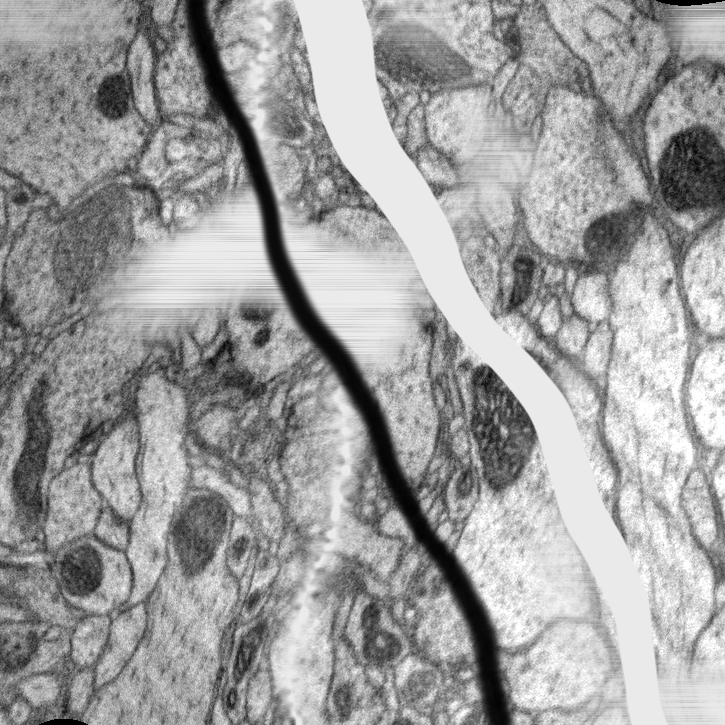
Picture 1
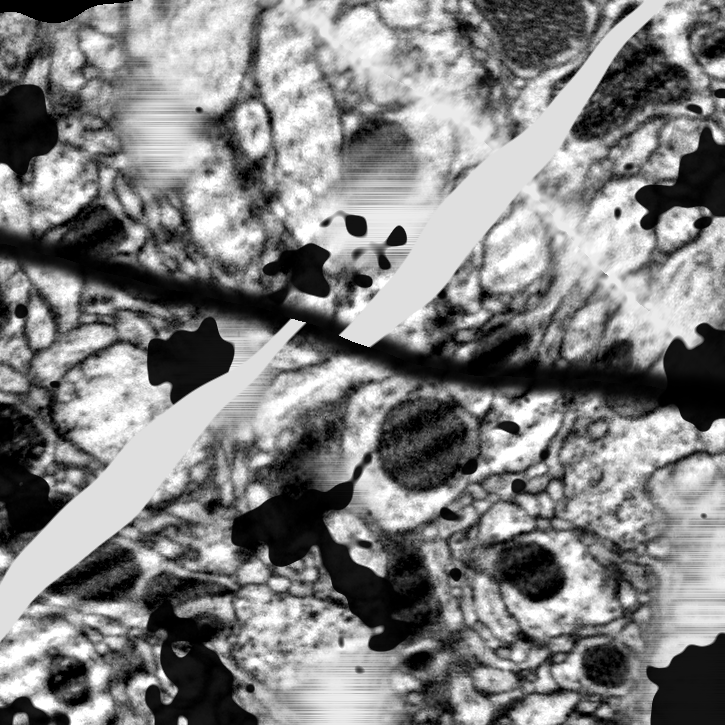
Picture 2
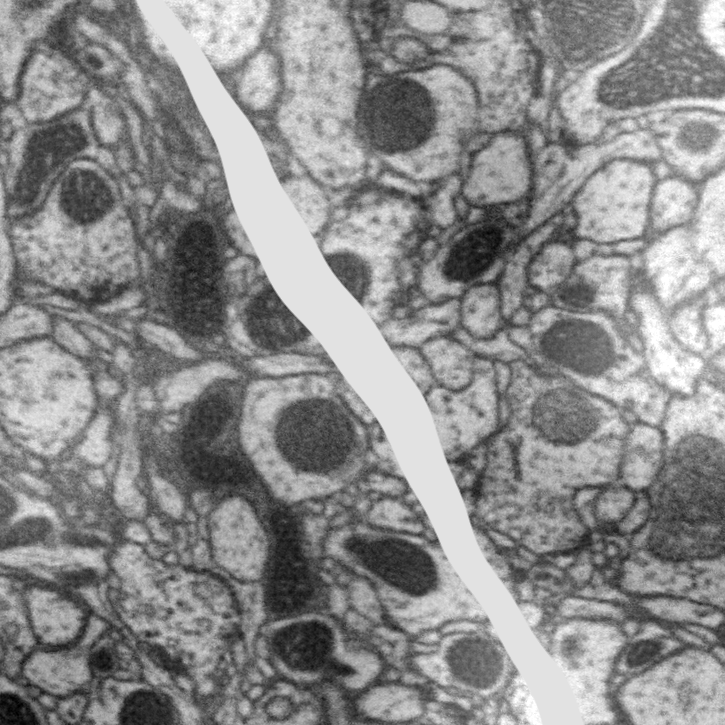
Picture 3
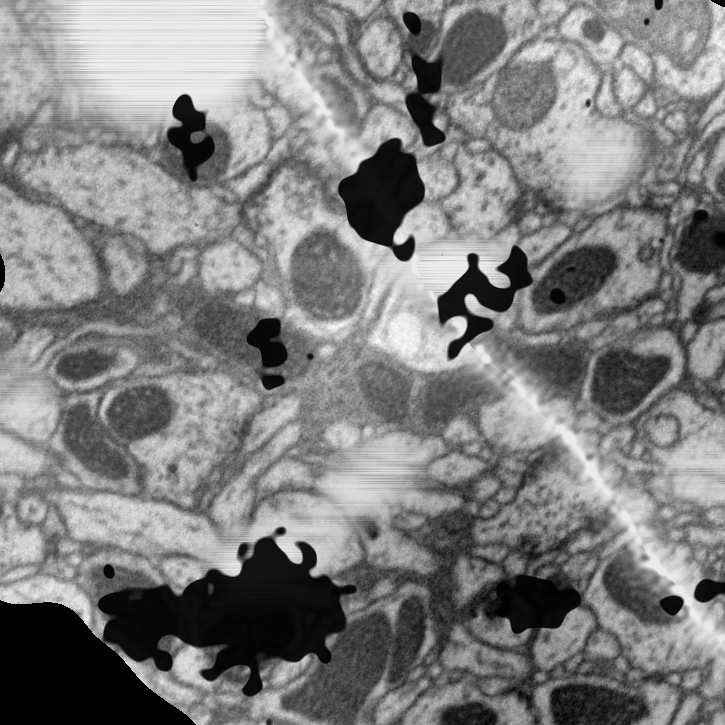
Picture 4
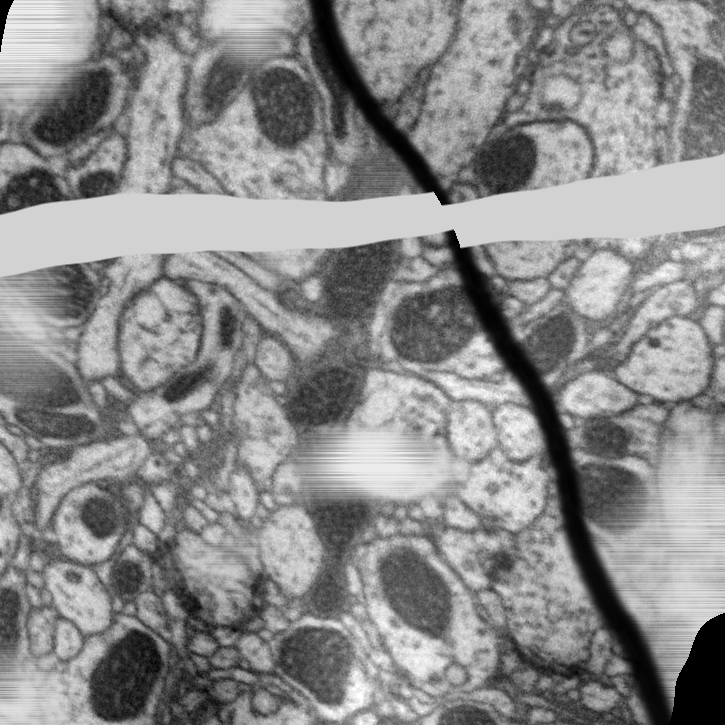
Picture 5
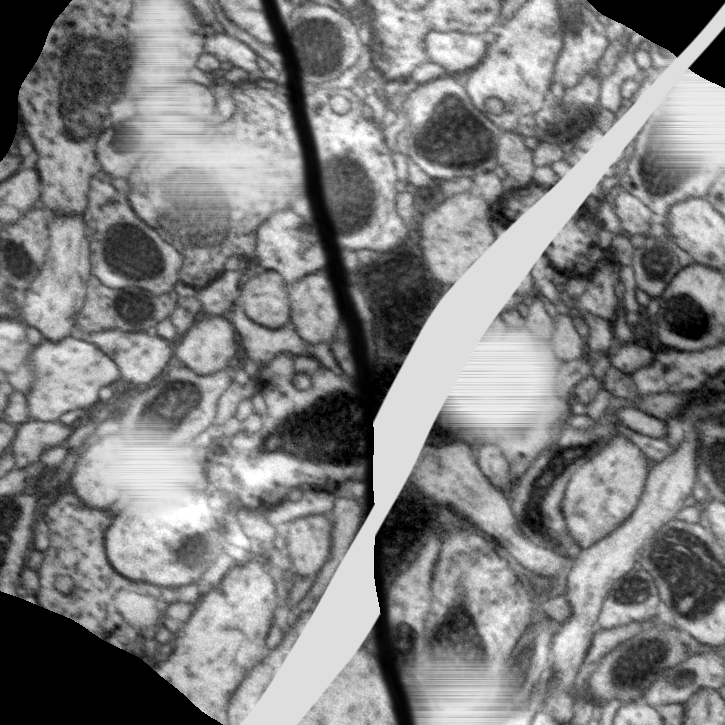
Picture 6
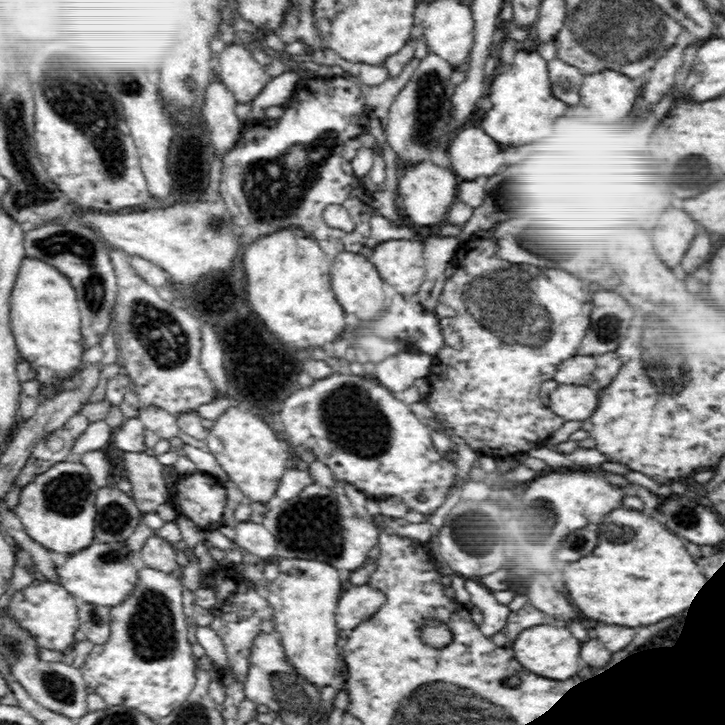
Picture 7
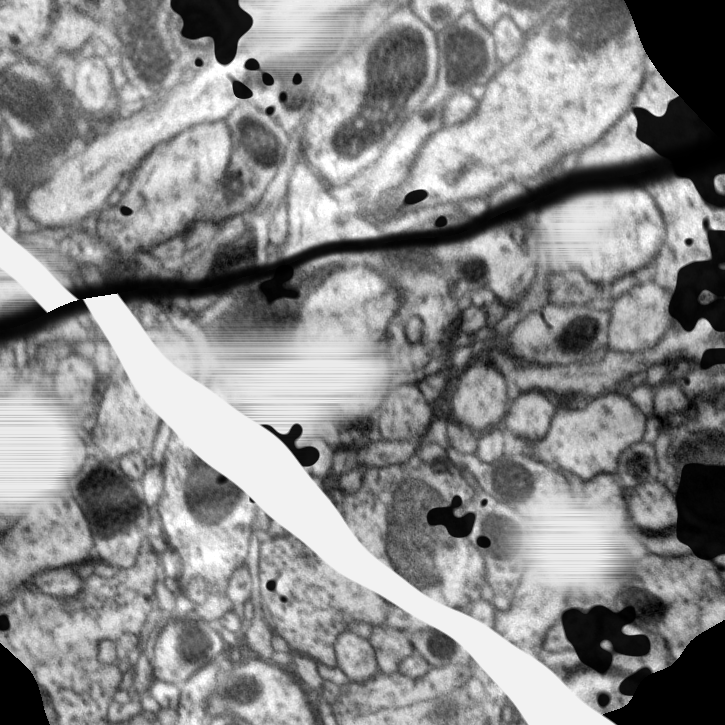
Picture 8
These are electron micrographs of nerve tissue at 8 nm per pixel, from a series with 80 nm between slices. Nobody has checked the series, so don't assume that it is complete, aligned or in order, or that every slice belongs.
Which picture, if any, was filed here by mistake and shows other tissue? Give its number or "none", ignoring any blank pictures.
1

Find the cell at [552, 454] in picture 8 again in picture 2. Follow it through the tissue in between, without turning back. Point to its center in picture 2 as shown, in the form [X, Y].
[619, 230]

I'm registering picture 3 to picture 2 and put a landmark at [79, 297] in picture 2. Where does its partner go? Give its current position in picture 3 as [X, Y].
[5, 279]

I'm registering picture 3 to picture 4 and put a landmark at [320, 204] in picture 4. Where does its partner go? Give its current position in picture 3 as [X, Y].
[399, 247]

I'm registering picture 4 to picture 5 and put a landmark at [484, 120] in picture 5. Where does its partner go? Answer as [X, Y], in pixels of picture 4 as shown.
[146, 172]

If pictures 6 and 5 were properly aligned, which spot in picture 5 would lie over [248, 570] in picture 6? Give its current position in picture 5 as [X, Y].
[452, 156]

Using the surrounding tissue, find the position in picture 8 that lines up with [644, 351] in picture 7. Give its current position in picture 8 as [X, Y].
[436, 694]

